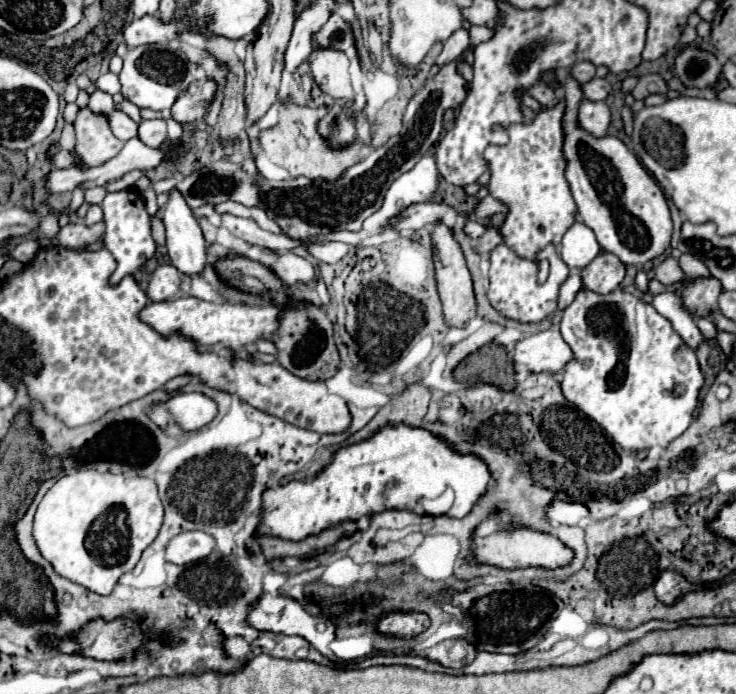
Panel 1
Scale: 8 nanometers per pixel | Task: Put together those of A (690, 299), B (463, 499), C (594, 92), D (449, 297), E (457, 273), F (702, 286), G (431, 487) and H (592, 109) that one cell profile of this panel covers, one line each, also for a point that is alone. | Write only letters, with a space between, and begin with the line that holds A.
A F
B G
C
D E
H

